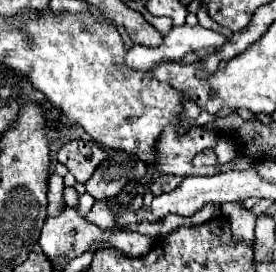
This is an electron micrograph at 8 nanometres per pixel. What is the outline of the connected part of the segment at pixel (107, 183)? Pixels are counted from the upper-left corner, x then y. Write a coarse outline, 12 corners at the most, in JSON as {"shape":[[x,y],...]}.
{"shape":[[114,151],[86,181],[94,199],[116,197],[126,183],[142,179],[146,165]]}

